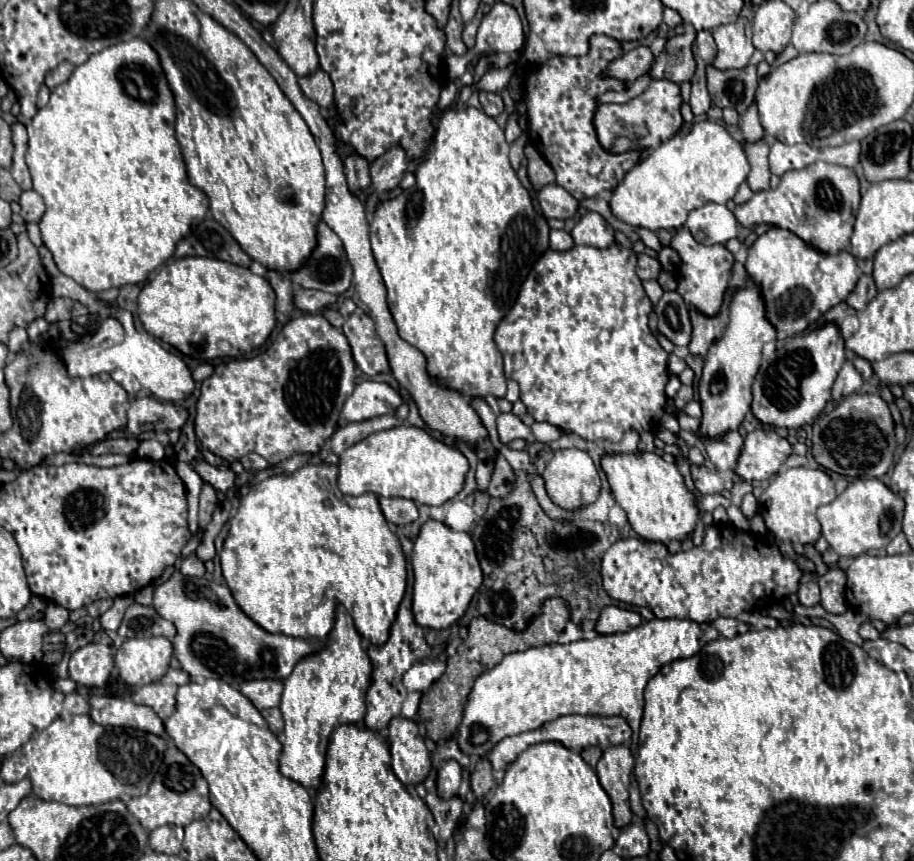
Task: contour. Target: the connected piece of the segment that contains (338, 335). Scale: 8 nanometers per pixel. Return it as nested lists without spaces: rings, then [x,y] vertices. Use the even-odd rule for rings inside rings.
[[[299,315],[283,327],[265,353],[251,359],[231,359],[215,367],[215,373],[201,383],[195,433],[205,449],[229,463],[249,453],[259,453],[269,465],[277,465],[297,453],[317,455],[335,433],[341,407],[353,387],[355,363],[343,331],[335,329],[323,315]]]

